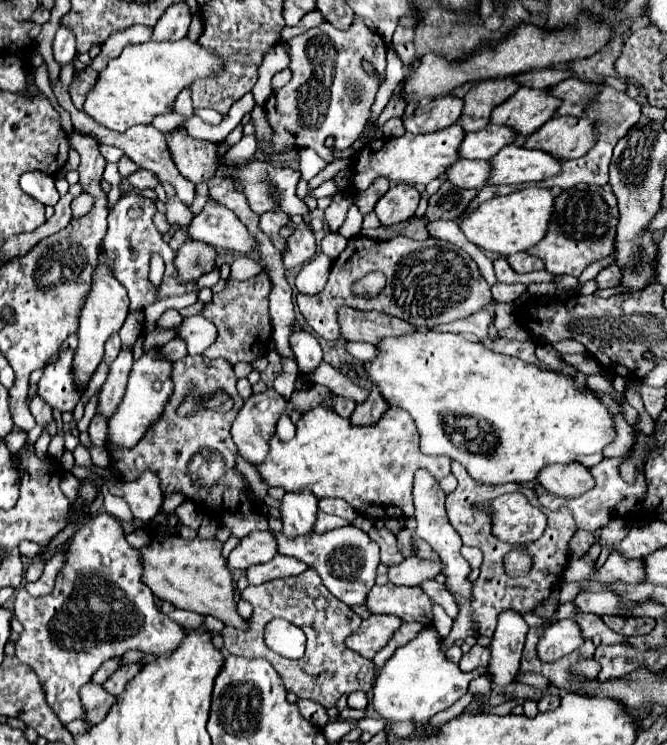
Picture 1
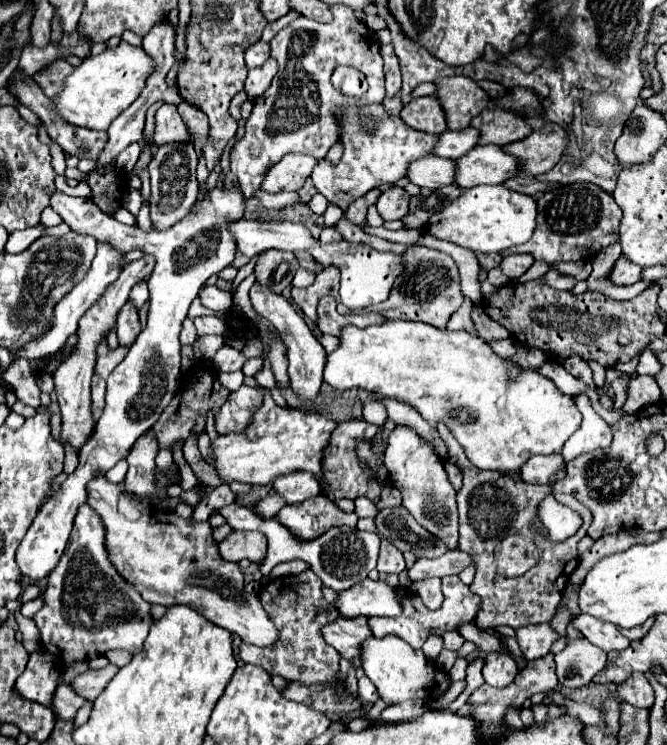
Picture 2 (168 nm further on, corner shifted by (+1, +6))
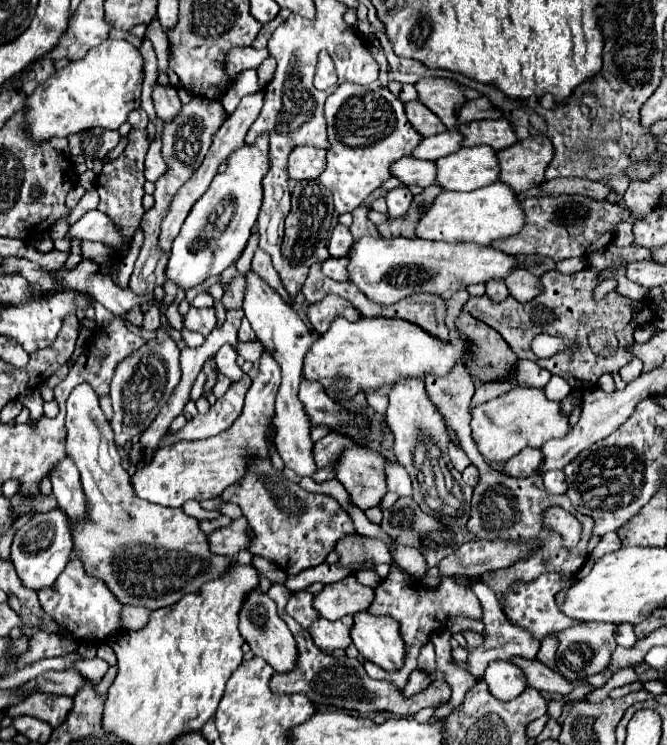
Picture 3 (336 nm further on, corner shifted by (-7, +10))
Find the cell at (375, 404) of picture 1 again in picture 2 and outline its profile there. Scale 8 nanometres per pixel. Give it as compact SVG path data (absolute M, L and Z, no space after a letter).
M366 420L340 422L336 426L336 430L332 432L332 438L328 442L328 446L324 448L324 458L322 458L324 482L320 482L320 488L322 488L324 496L328 496L330 500L340 500L340 498L356 500L360 496L366 496L372 502L380 500L380 490L382 490L380 484L374 482L374 480L370 480L368 466L364 466L364 462L360 462L360 456L356 454L356 442L360 442L360 440L370 442L376 432L378 432L378 426L368 424Z

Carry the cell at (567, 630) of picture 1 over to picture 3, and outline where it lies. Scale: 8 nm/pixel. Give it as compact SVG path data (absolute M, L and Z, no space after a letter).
M476 578L476 580L470 584L470 588L472 588L472 592L478 596L480 604L484 606L484 618L482 618L482 622L484 622L486 636L484 636L484 646L480 646L480 648L466 646L468 652L470 652L470 658L468 658L468 662L466 662L468 672L470 672L472 676L480 678L480 676L484 674L484 668L486 668L490 662L494 662L494 660L508 660L508 658L512 658L512 656L536 658L536 654L538 654L538 650L540 650L540 642L538 642L528 630L524 630L522 626L516 626L516 624L512 624L512 622L508 620L508 616L500 610L500 604L498 604L494 592L492 592L480 578Z

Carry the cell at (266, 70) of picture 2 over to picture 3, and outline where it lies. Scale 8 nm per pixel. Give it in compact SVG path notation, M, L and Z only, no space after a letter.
M268 56L268 58L258 66L258 80L260 80L260 86L262 86L262 88L272 80L274 70L276 70L276 60L274 60L272 56Z

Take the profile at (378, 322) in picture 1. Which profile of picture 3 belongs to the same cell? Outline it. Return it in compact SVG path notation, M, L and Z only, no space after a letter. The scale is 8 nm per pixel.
M328 296L322 302L316 302L308 308L308 318L312 322L312 328L320 334L324 334L328 330L328 326L336 320L336 318L348 318L348 320L360 320L360 312L356 312L356 308L352 304L348 304L342 298L336 296Z

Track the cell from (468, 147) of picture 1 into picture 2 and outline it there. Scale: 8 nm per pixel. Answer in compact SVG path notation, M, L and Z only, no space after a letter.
M468 126L464 130L458 130L458 132L446 130L444 134L440 134L432 154L440 156L440 158L456 160L462 154L466 154L468 150L472 150L476 146L476 140L478 140L478 132L472 126Z

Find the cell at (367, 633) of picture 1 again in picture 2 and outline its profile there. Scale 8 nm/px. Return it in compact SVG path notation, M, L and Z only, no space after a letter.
M338 618L336 622L324 626L322 632L328 646L336 648L336 652L348 660L360 656L360 644L372 634L366 618Z

